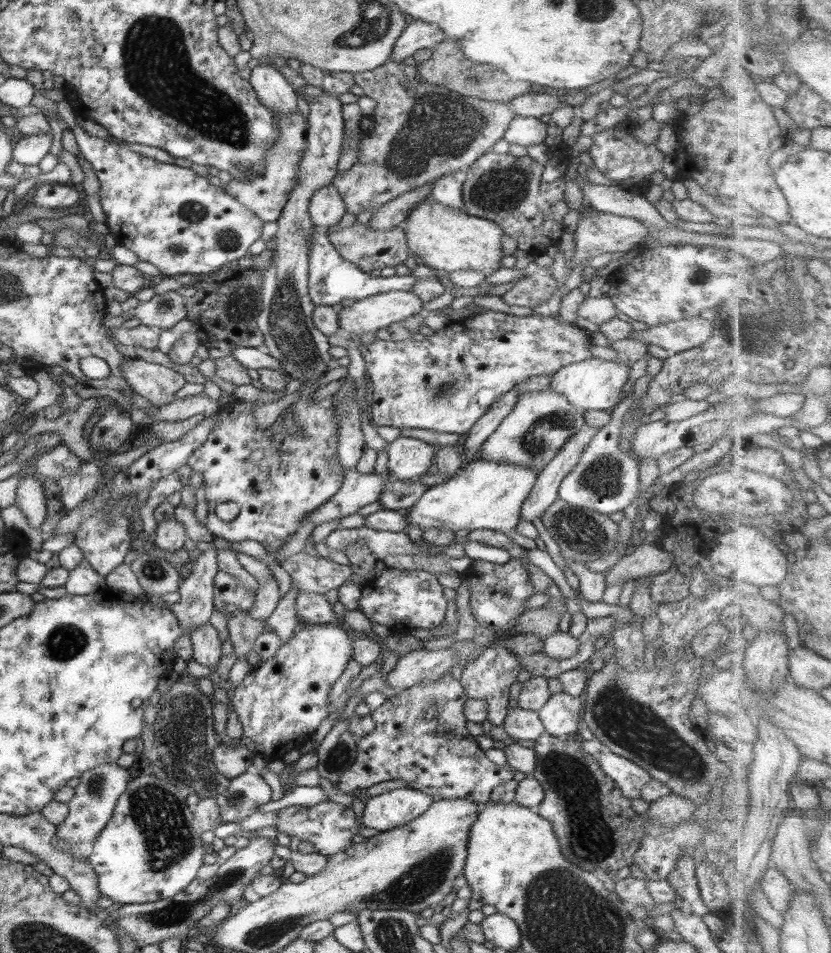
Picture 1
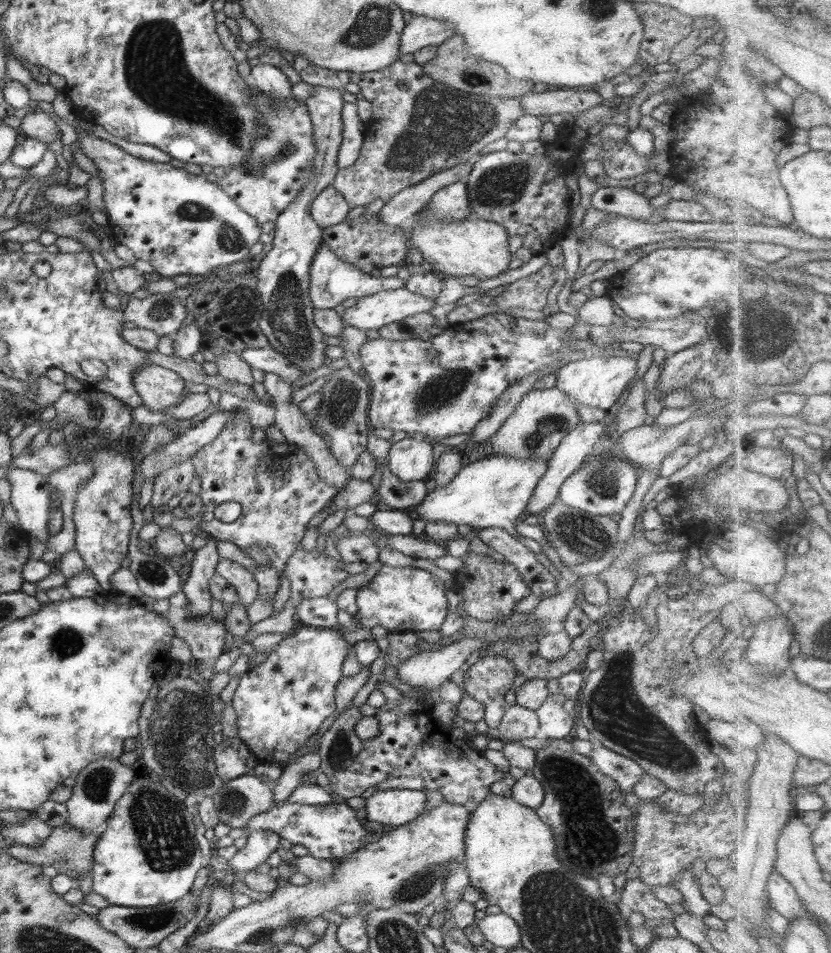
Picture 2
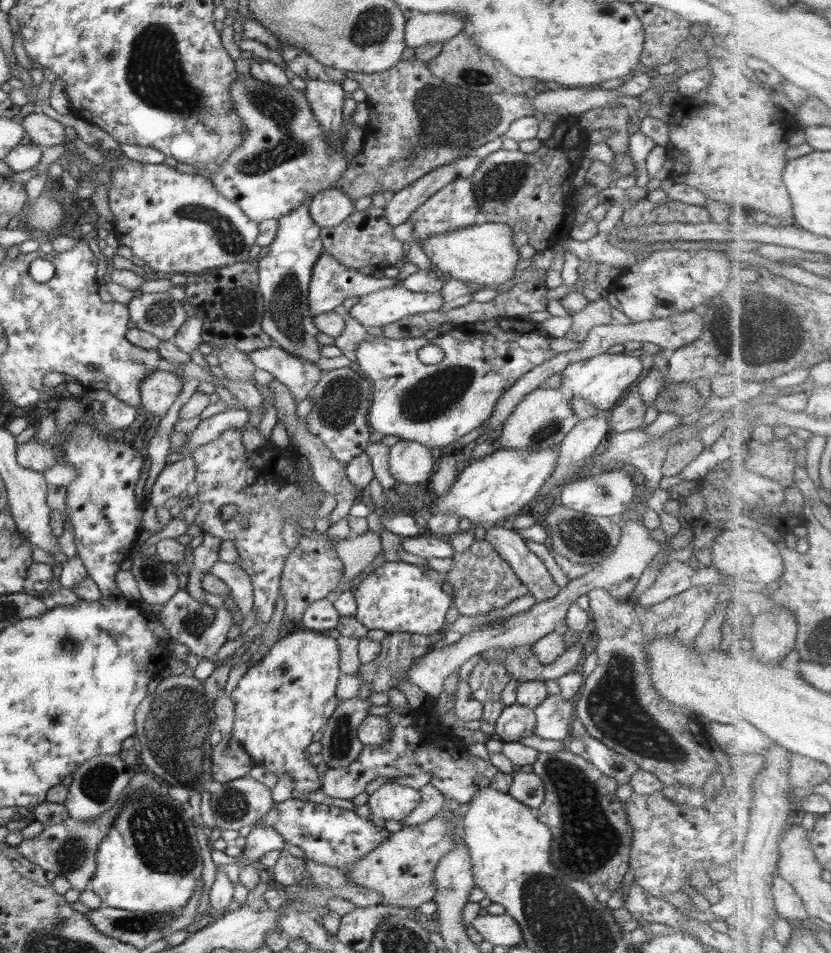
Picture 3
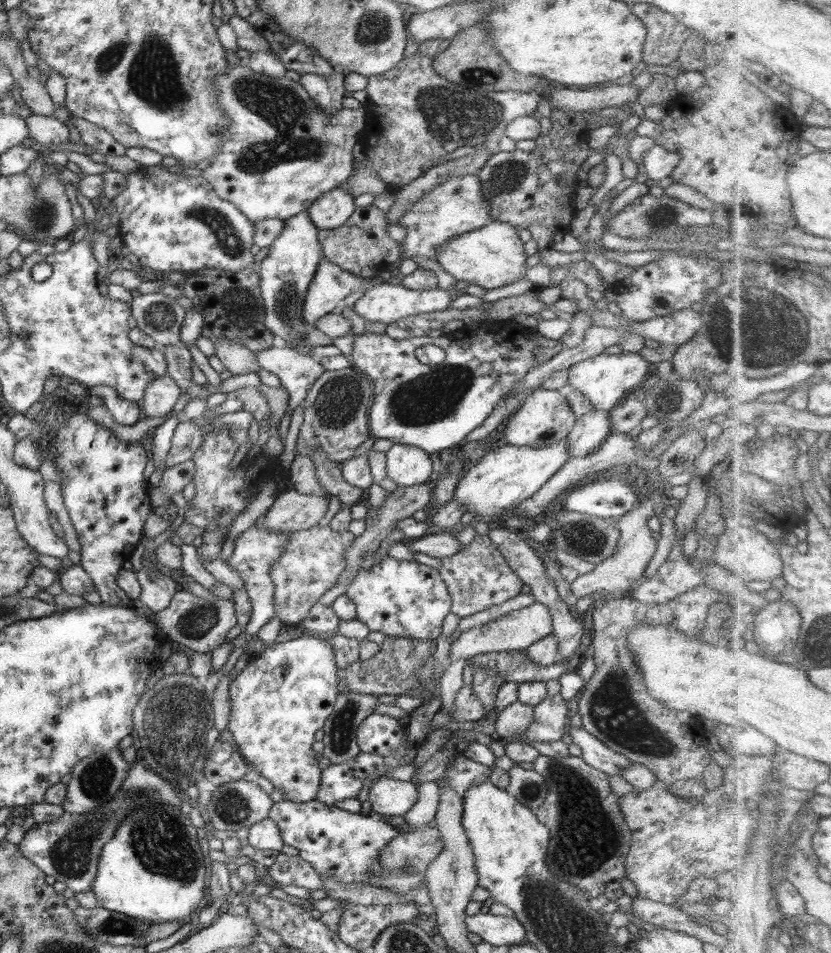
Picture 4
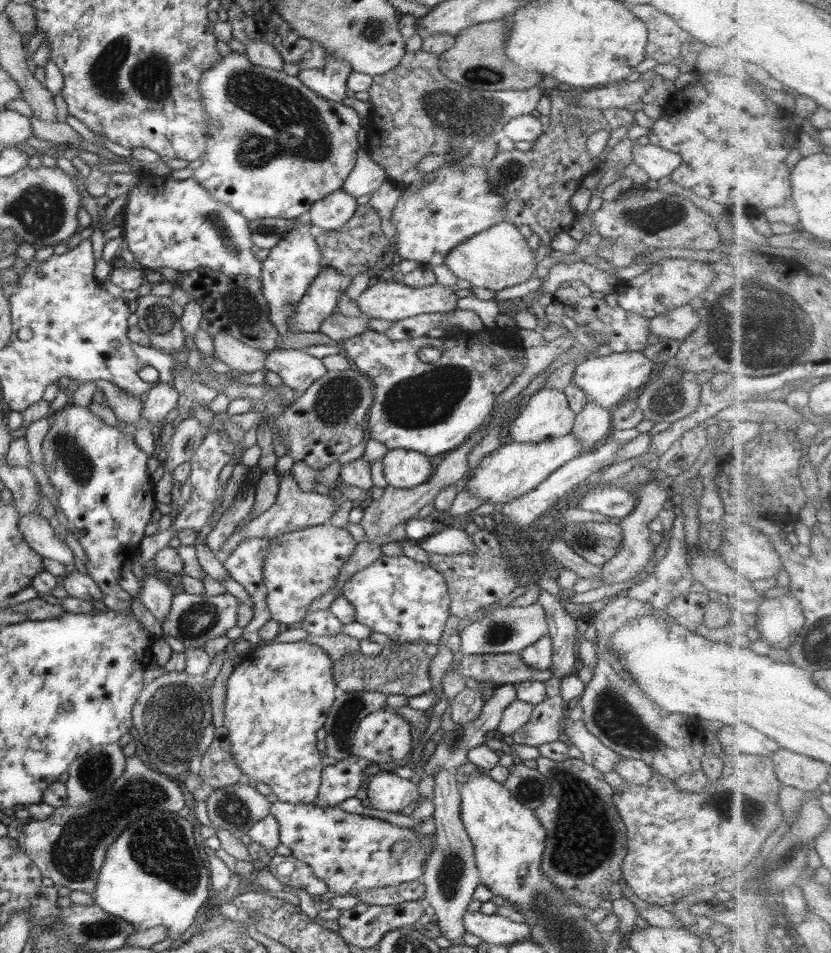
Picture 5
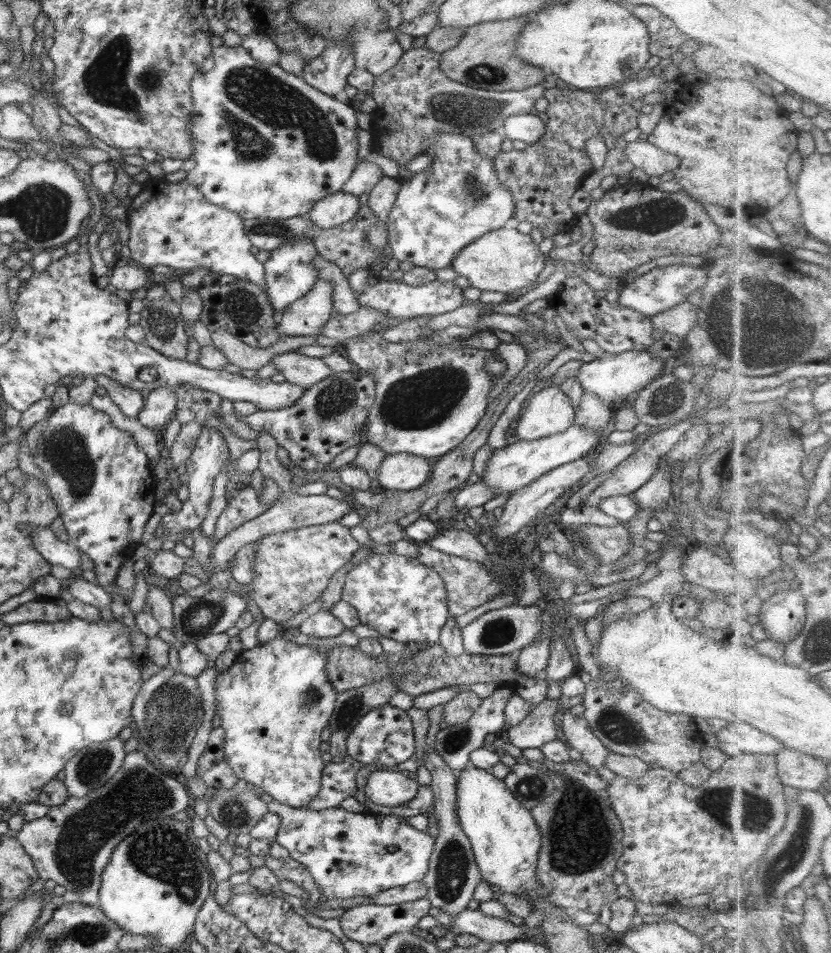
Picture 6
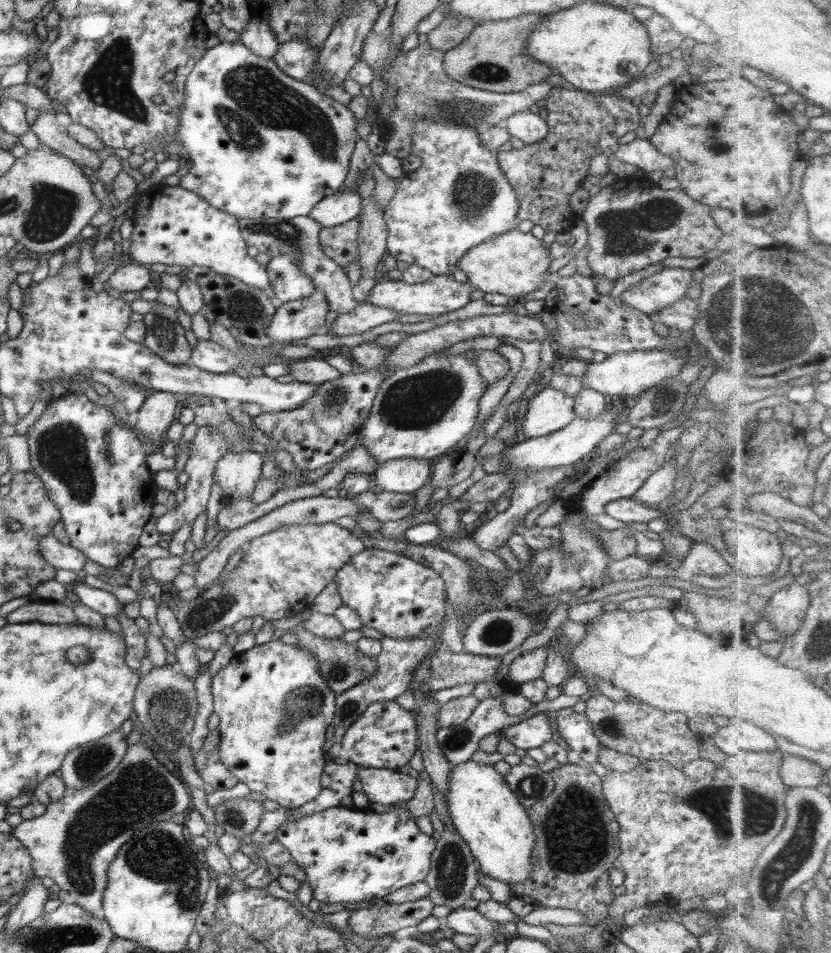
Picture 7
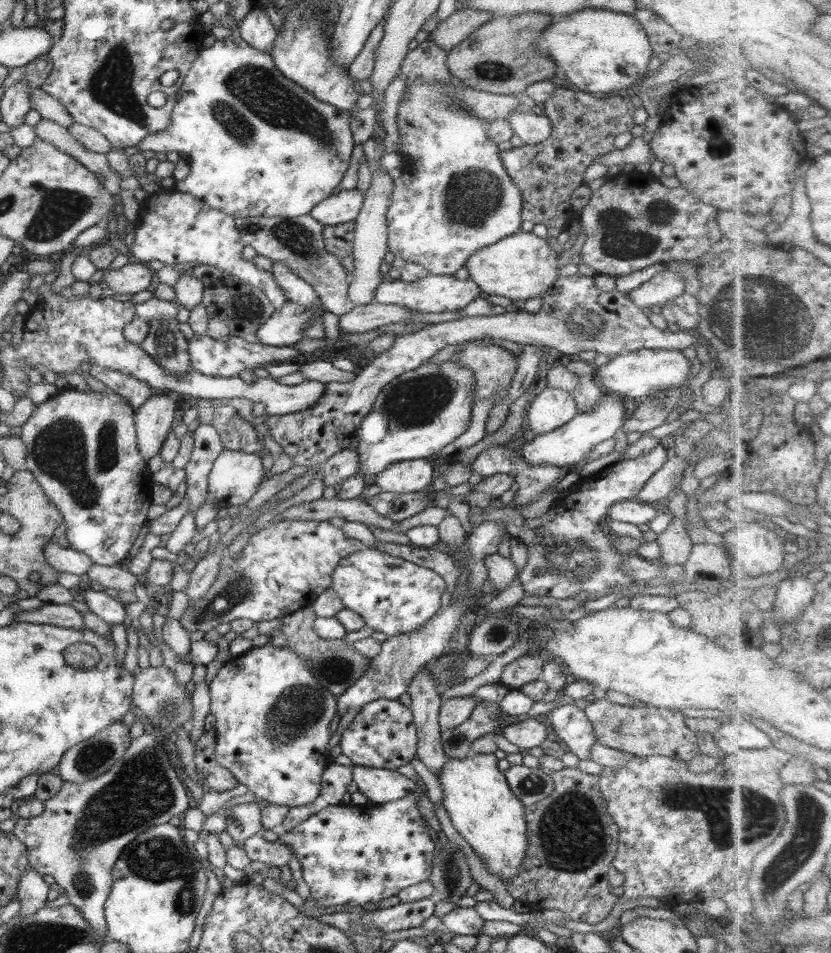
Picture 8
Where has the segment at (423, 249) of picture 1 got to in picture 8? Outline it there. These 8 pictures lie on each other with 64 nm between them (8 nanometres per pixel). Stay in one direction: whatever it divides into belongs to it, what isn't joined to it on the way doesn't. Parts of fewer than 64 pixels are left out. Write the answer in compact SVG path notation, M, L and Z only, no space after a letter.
M522 230L511 234L509 237L502 238L501 241L495 242L490 246L485 246L471 254L465 262L468 270L469 279L478 285L478 288L489 295L497 294L505 296L510 300L530 300L542 296L546 291L558 282L559 268L557 260L562 252L558 255L556 250L548 245L546 239L534 235L532 232Z

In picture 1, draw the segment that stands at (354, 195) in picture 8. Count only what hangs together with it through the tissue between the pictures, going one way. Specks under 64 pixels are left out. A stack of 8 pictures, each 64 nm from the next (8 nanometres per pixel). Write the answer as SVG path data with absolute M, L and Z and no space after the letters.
M330 184L317 190L310 197L308 212L313 224L326 231L338 224L347 210L341 194Z

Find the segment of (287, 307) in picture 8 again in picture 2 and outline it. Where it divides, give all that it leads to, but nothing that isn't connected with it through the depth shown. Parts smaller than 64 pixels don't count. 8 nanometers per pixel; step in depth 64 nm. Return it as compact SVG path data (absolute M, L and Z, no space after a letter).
M324 243L318 247L314 253L309 270L309 297L316 309L333 309L338 304L348 300L348 298L362 298L384 290L392 290L406 286L407 280L396 276L374 277L362 272L353 264L337 257Z

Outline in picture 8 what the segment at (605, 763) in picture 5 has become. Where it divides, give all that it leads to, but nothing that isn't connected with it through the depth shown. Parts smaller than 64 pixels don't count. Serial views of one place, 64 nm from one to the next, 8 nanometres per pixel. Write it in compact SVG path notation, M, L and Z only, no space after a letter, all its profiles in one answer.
M569 703L559 705L547 715L554 732L560 740L566 742L570 752L576 754L581 760L590 759L590 749L597 743L597 738L592 723L585 715L585 710Z

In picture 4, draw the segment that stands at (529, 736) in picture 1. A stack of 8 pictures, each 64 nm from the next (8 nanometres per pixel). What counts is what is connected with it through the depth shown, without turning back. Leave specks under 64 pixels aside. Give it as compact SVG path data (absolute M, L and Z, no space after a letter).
M514 702L497 714L495 731L503 741L518 741L533 721L533 707Z

